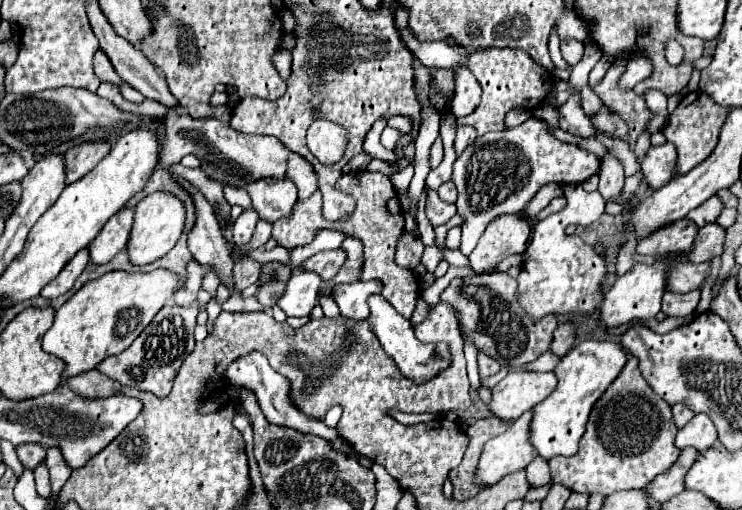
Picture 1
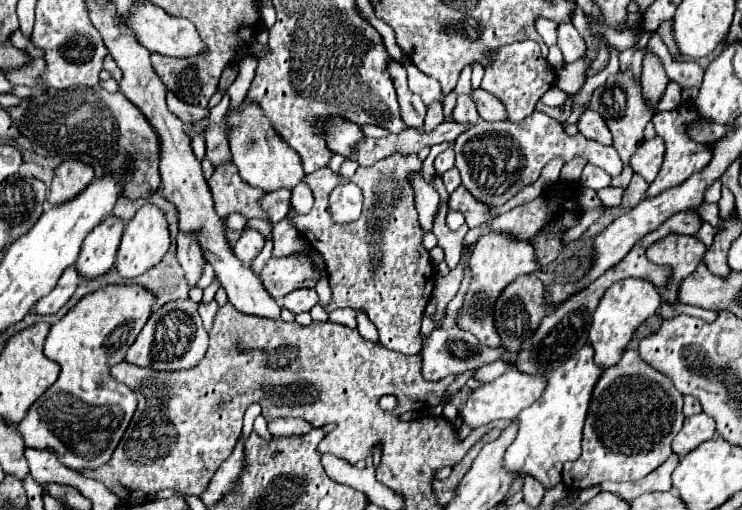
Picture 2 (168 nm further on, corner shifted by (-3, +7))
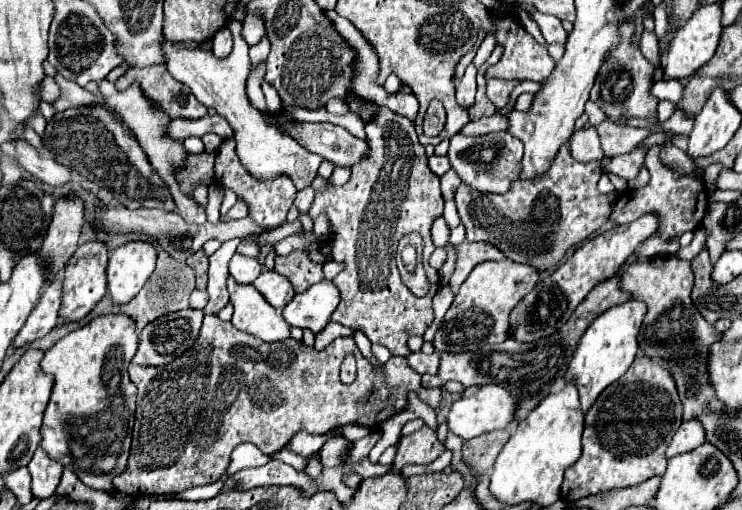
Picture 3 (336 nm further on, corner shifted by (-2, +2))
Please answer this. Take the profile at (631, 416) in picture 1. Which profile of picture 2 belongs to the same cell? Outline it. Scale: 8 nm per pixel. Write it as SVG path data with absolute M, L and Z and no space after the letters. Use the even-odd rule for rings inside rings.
M624 351L622 359L608 371L602 373L596 383L588 419L584 425L584 441L582 455L566 463L562 469L562 483L568 491L582 491L592 485L600 485L604 481L638 481L660 467L672 455L672 439L682 429L682 393L664 377L656 373L648 363L644 363L636 351Z

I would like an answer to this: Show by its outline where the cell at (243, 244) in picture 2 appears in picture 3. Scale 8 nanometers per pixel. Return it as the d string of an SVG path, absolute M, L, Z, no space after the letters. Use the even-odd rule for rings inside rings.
M235 254L229 262L229 274L235 278L237 284L251 284L261 274L261 270L263 268L257 262L257 258L249 258L241 254Z

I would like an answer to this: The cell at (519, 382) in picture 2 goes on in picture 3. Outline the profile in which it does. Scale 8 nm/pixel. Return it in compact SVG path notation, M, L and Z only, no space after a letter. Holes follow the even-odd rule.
M487 384L487 386L481 386L473 396L453 402L449 414L445 416L445 422L447 422L449 432L453 432L455 436L463 440L471 440L471 438L481 436L483 432L505 428L507 424L515 420L513 414L515 414L515 398L511 398L511 394L503 390L503 386Z

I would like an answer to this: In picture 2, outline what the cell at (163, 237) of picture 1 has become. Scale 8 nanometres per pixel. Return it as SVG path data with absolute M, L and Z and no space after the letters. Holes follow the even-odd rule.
M148 203L140 207L140 211L124 227L122 243L120 243L118 257L116 257L116 269L122 277L128 277L128 279L138 277L144 271L148 271L152 265L160 263L168 249L170 249L170 231L168 231L166 213L154 203Z

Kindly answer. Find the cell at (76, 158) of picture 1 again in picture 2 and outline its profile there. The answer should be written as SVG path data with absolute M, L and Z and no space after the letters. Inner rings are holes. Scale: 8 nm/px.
M80 159L62 161L56 167L56 175L50 187L48 201L52 205L60 201L68 201L76 197L76 193L80 193L80 189L84 189L84 185L88 185L88 181L92 179L94 179L94 167L90 163L84 163Z

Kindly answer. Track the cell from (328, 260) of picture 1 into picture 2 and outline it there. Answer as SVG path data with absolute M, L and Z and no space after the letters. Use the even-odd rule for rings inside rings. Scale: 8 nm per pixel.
M306 255L270 259L262 269L262 283L274 299L300 287L314 287L318 281L320 273Z

